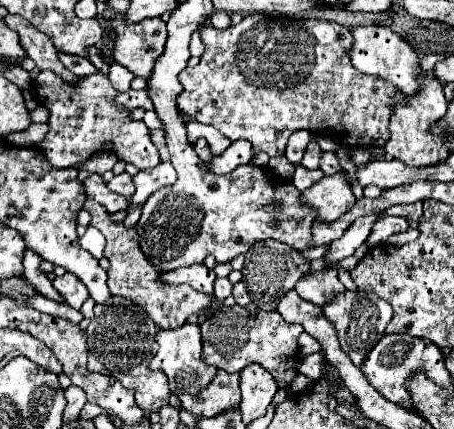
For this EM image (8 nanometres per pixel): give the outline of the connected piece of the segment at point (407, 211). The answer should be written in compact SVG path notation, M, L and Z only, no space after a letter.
M416 202L414 204L394 205L385 210L383 216L404 216L408 220L418 221L423 214L423 203Z

